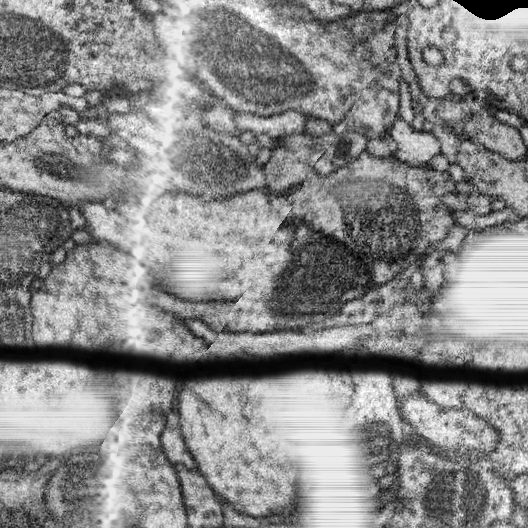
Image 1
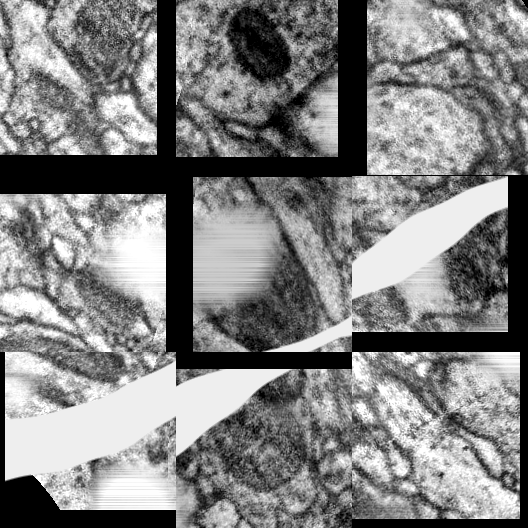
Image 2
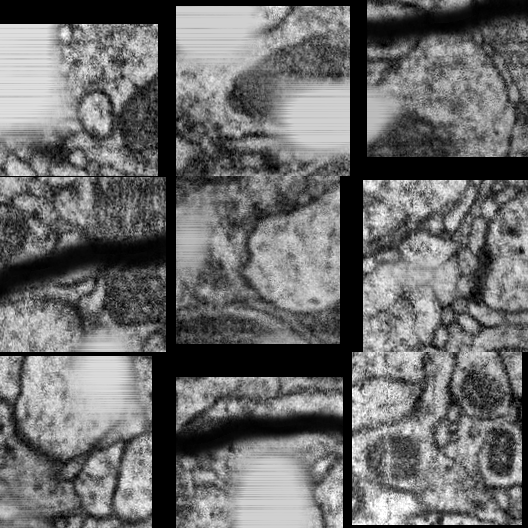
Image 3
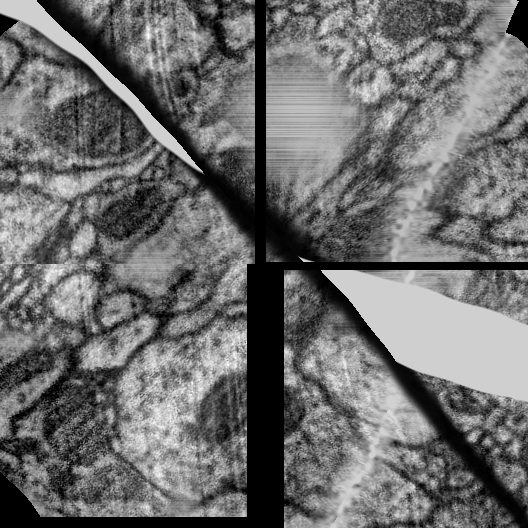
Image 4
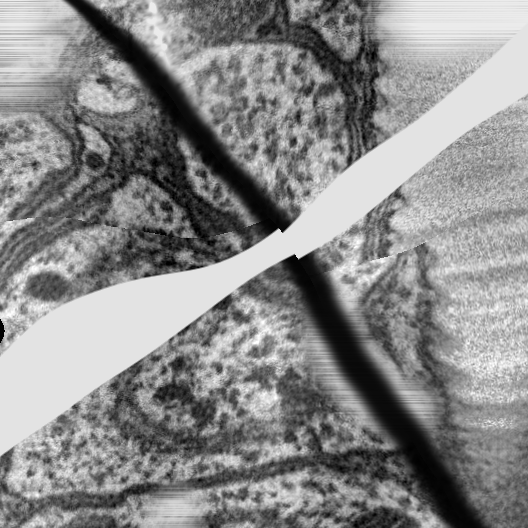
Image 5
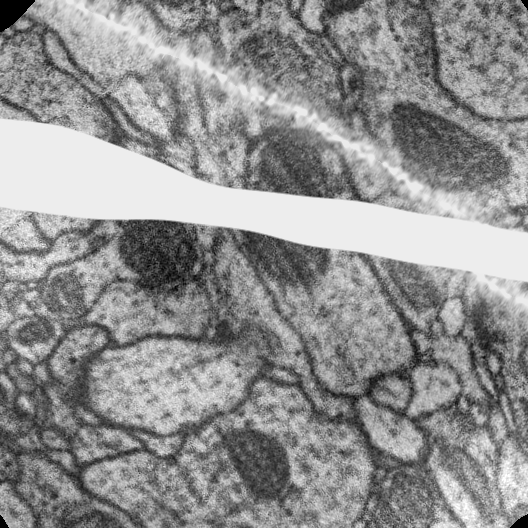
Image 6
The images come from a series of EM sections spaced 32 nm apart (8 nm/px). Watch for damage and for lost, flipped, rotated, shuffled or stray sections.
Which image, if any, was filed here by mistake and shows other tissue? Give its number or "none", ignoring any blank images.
5

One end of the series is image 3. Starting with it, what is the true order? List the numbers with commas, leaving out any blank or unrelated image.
3, 6, 4, 2, 1

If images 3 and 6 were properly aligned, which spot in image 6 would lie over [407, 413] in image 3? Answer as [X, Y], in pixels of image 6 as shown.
[11, 248]

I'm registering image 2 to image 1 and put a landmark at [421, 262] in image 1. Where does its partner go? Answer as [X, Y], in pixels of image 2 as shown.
[319, 459]

